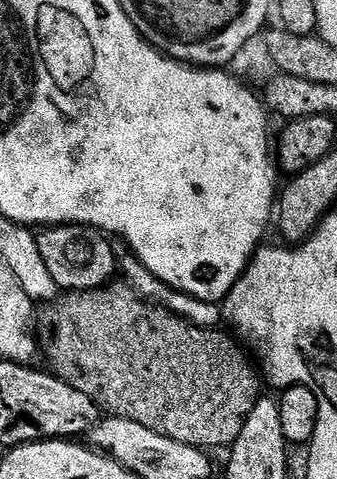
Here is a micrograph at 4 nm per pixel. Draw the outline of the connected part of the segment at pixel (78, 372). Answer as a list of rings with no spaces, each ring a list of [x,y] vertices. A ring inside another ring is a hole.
[[[108,283],[102,289],[86,289],[80,293],[64,292],[44,308],[47,309],[44,313],[42,310],[38,314],[37,340],[41,346],[42,356],[44,358],[47,356],[47,361],[51,364],[48,365],[50,372],[60,377],[65,383],[69,383],[69,387],[77,387],[77,391],[89,395],[89,399],[93,399],[93,403],[97,403],[97,407],[104,414],[121,419],[133,419],[133,423],[141,423],[141,427],[149,427],[149,431],[157,431],[157,435],[177,439],[177,443],[192,445],[204,451],[226,450],[237,439],[237,435],[241,435],[241,427],[245,427],[245,419],[249,419],[249,411],[253,411],[253,407],[259,402],[261,396],[260,374],[252,358],[244,352],[240,342],[234,336],[226,332],[218,333],[220,330],[215,327],[203,329],[200,325],[190,325],[186,319],[179,317],[176,313],[168,313],[165,309],[156,308],[150,300],[137,296],[125,283],[115,284]]]

